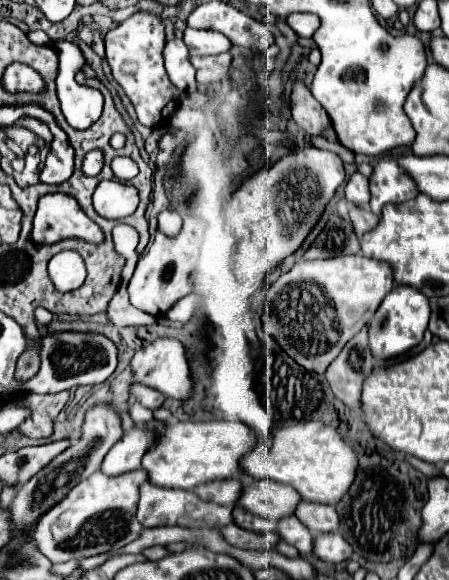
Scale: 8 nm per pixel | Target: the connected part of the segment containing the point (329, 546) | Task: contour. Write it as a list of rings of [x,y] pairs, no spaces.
[[[331,532],[331,534],[319,534],[313,542],[315,546],[315,554],[325,560],[325,562],[331,562],[331,564],[343,564],[351,558],[353,550],[351,546],[347,544],[347,540],[337,534],[337,532]]]

